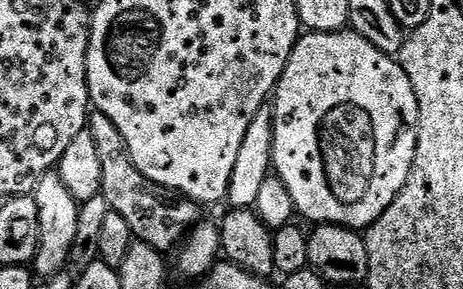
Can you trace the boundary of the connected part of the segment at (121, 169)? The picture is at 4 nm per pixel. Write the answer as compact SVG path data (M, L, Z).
M92 111L89 116L89 130L95 135L95 141L99 143L101 154L101 186L102 195L109 202L113 212L121 214L125 222L129 222L129 228L133 230L136 241L143 241L156 251L167 254L170 248L178 249L188 237L189 230L200 223L201 205L195 200L188 200L178 194L172 194L166 188L160 188L131 160L127 153L127 143L105 118L105 114Z

